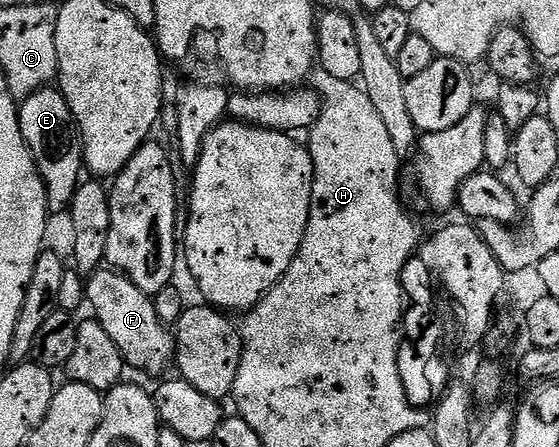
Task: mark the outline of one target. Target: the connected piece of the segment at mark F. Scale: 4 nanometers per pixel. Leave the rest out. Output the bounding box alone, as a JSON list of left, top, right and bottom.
[85,267,177,378]

